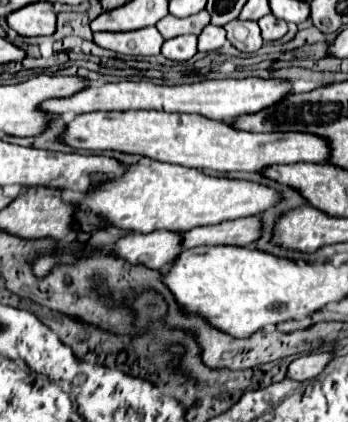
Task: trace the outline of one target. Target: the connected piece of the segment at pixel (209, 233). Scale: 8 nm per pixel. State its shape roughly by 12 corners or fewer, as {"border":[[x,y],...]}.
{"border":[[259,216],[193,228],[183,246],[249,246],[263,234]]}

